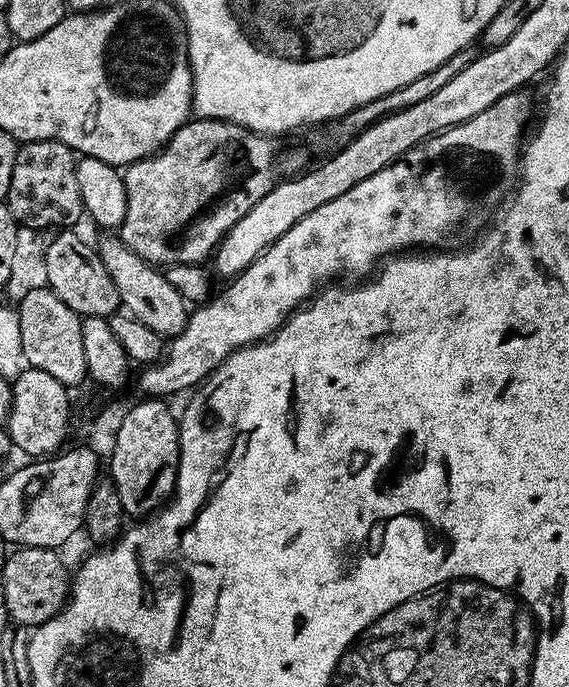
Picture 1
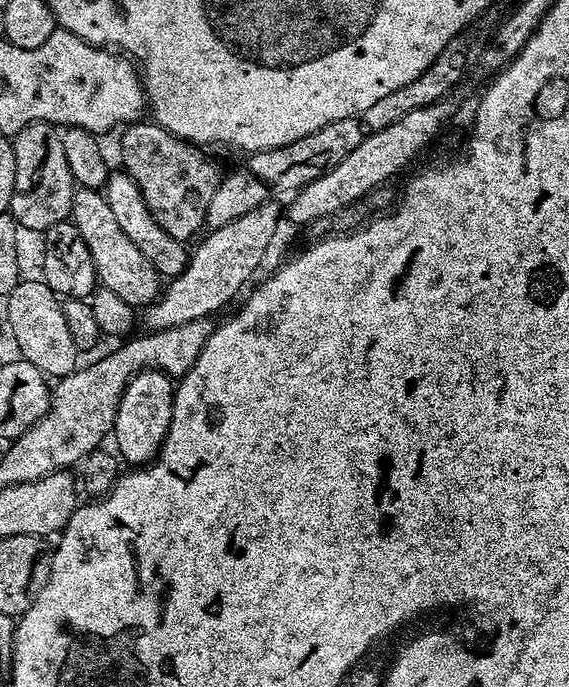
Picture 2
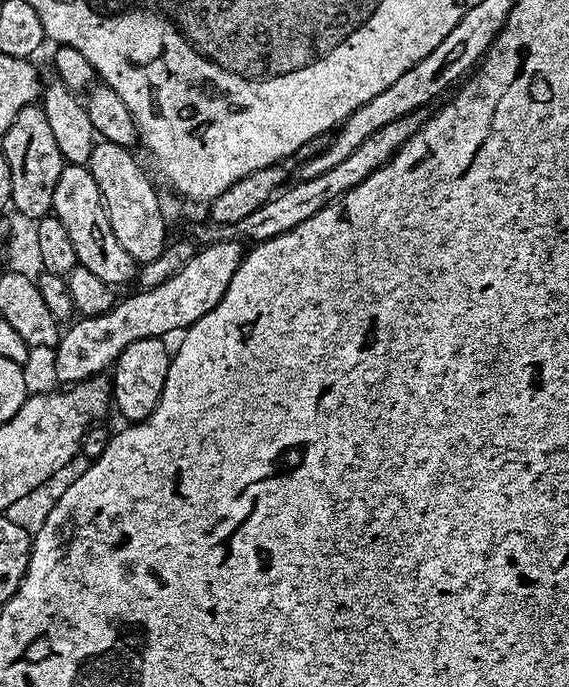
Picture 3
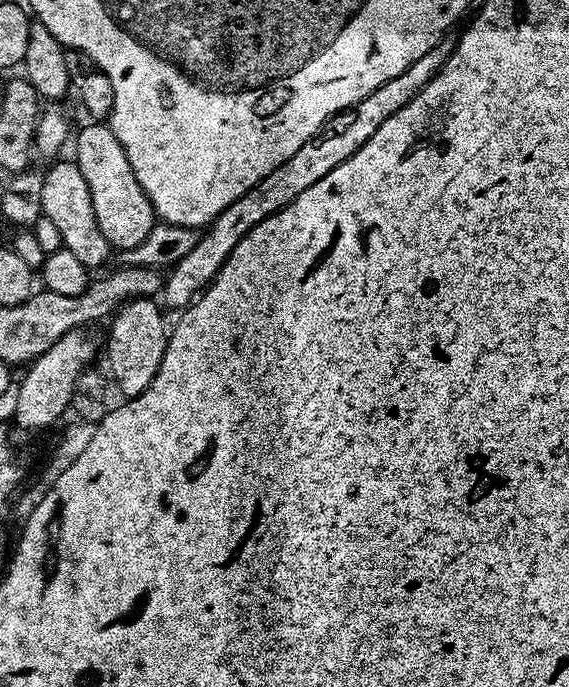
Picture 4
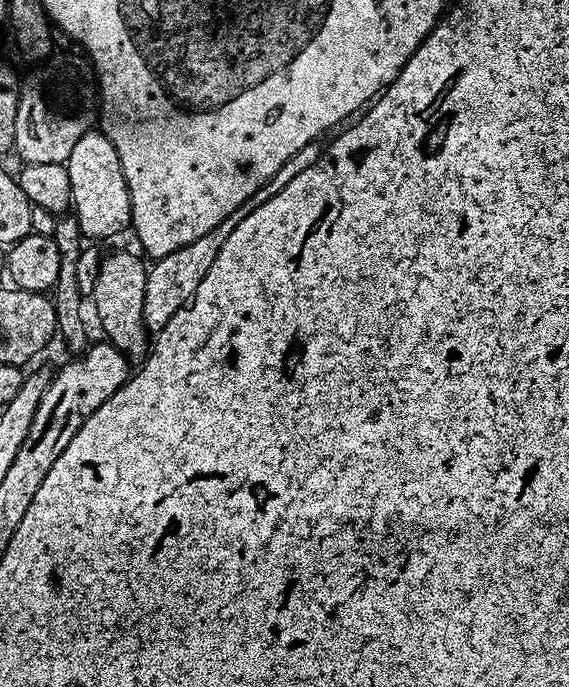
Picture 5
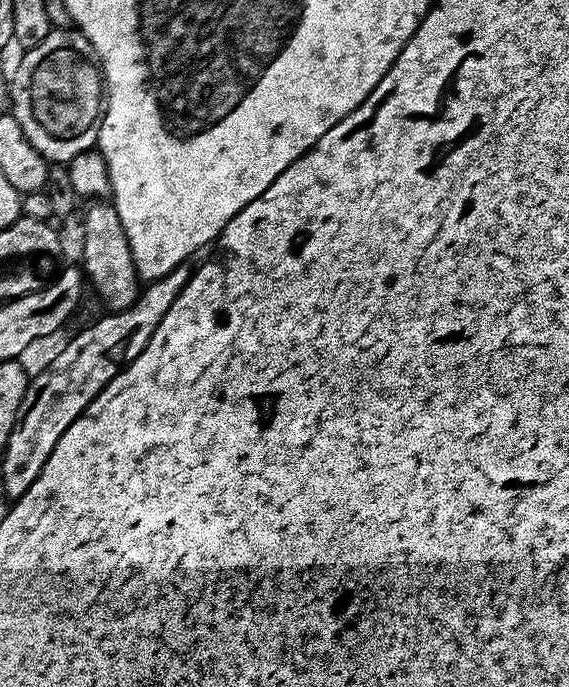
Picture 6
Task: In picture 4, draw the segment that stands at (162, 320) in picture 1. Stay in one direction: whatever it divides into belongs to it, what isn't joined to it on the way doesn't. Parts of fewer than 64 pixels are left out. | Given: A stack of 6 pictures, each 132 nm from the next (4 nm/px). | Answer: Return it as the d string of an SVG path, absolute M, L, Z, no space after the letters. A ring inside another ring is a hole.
M57 159L49 172L43 173L42 182L42 215L50 218L54 226L62 233L64 248L82 262L90 270L103 269L108 260L110 245L106 238L102 238L102 230L98 230L98 218L94 218L94 206L90 198L90 186L86 186L86 178L82 178L82 170L78 170L75 159Z

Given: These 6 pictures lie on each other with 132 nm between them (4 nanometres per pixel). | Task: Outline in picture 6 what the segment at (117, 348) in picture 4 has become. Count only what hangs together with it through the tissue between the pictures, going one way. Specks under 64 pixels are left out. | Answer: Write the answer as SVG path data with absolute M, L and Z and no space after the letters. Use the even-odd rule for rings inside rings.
M100 198L92 204L88 209L83 209L83 225L82 232L84 237L80 240L80 256L84 259L82 263L82 271L86 277L87 283L94 291L100 295L100 300L105 304L108 312L121 312L136 300L138 295L138 277L136 275L136 267L134 266L134 258L130 254L130 242L126 238L126 230L122 226L122 218L118 218L118 210L115 204L107 199Z

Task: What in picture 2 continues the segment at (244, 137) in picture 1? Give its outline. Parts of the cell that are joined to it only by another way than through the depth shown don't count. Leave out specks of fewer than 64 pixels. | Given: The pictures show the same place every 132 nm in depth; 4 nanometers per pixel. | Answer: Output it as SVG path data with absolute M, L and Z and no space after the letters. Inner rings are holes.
M137 122L127 125L120 136L120 156L124 159L123 171L127 172L129 178L136 183L140 191L140 198L144 201L144 207L148 209L148 215L152 221L170 234L170 238L181 242L188 242L188 239L195 234L199 228L205 227L204 215L206 206L214 194L214 190L220 185L221 173L216 173L216 168L204 157L205 149L195 144L189 144L186 140L179 140L172 132L167 132L158 123Z

